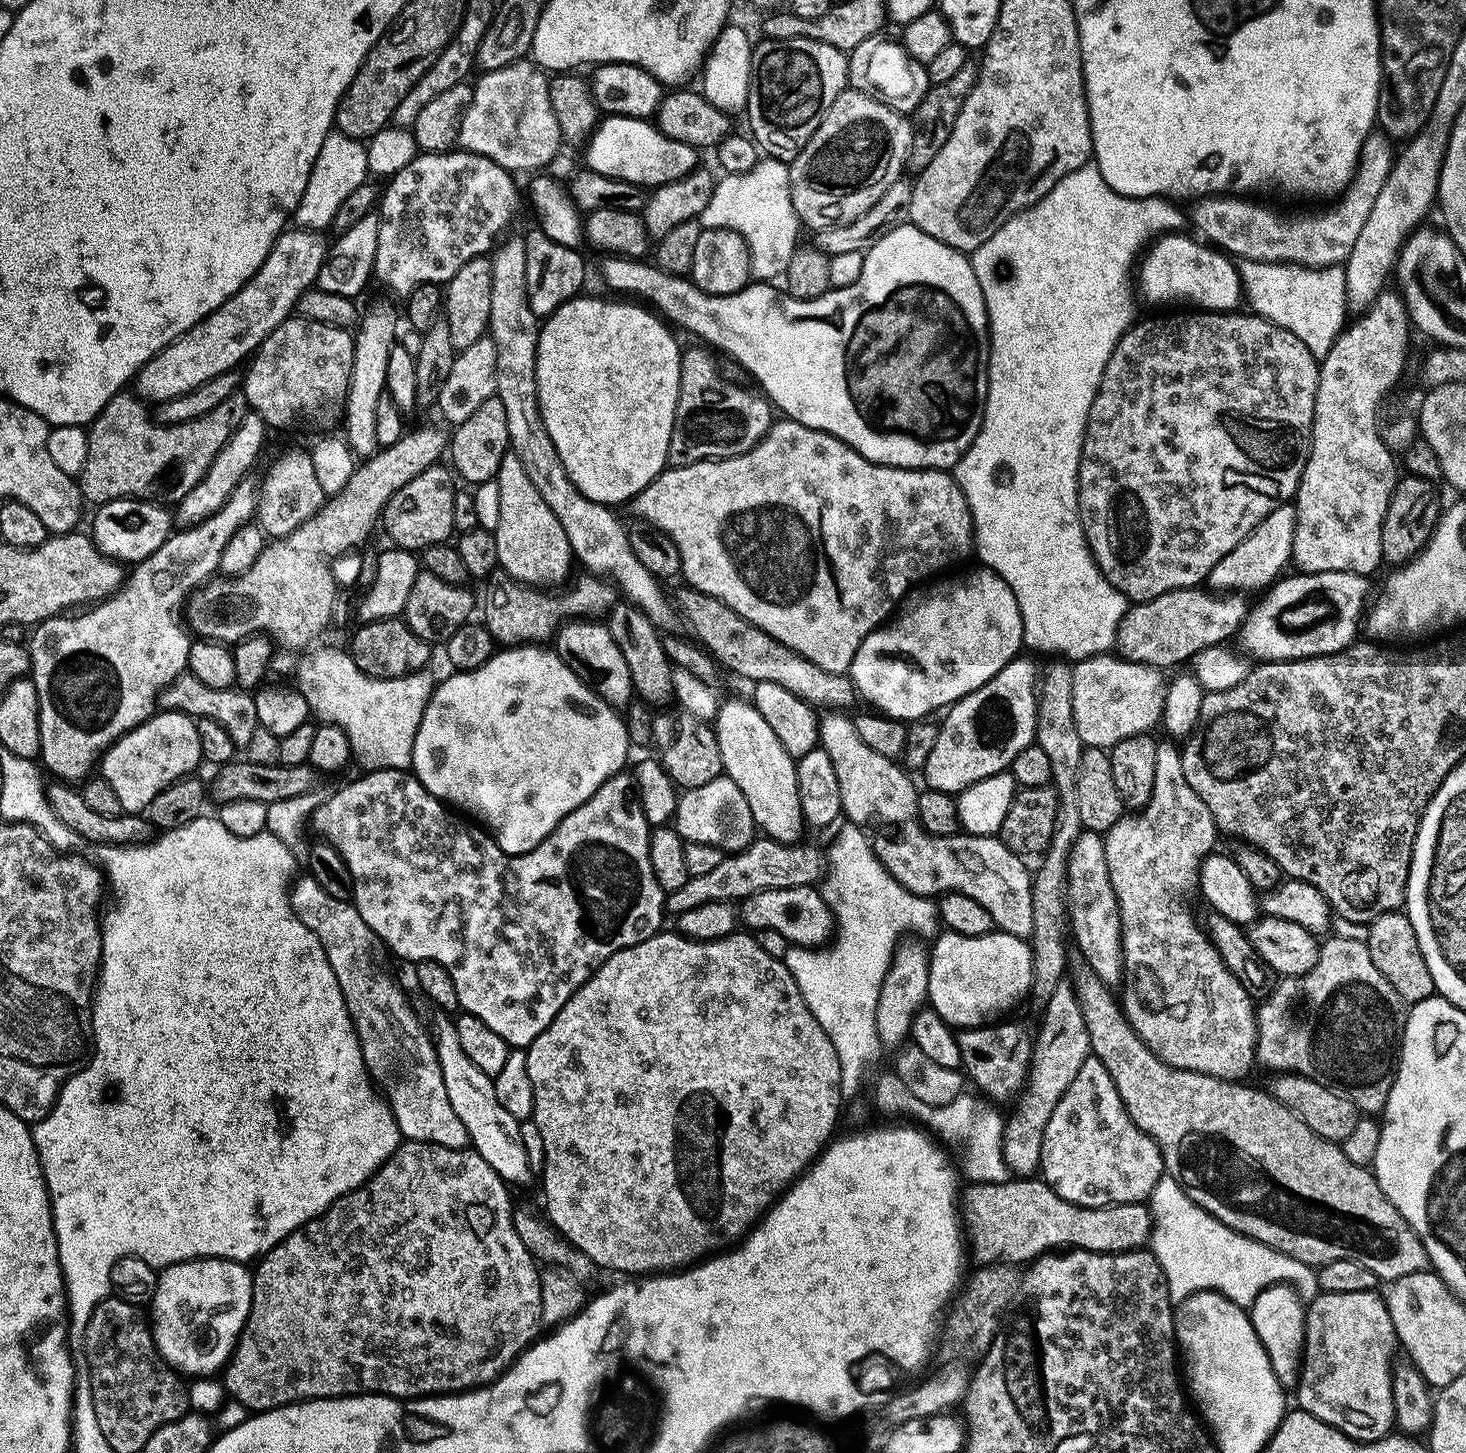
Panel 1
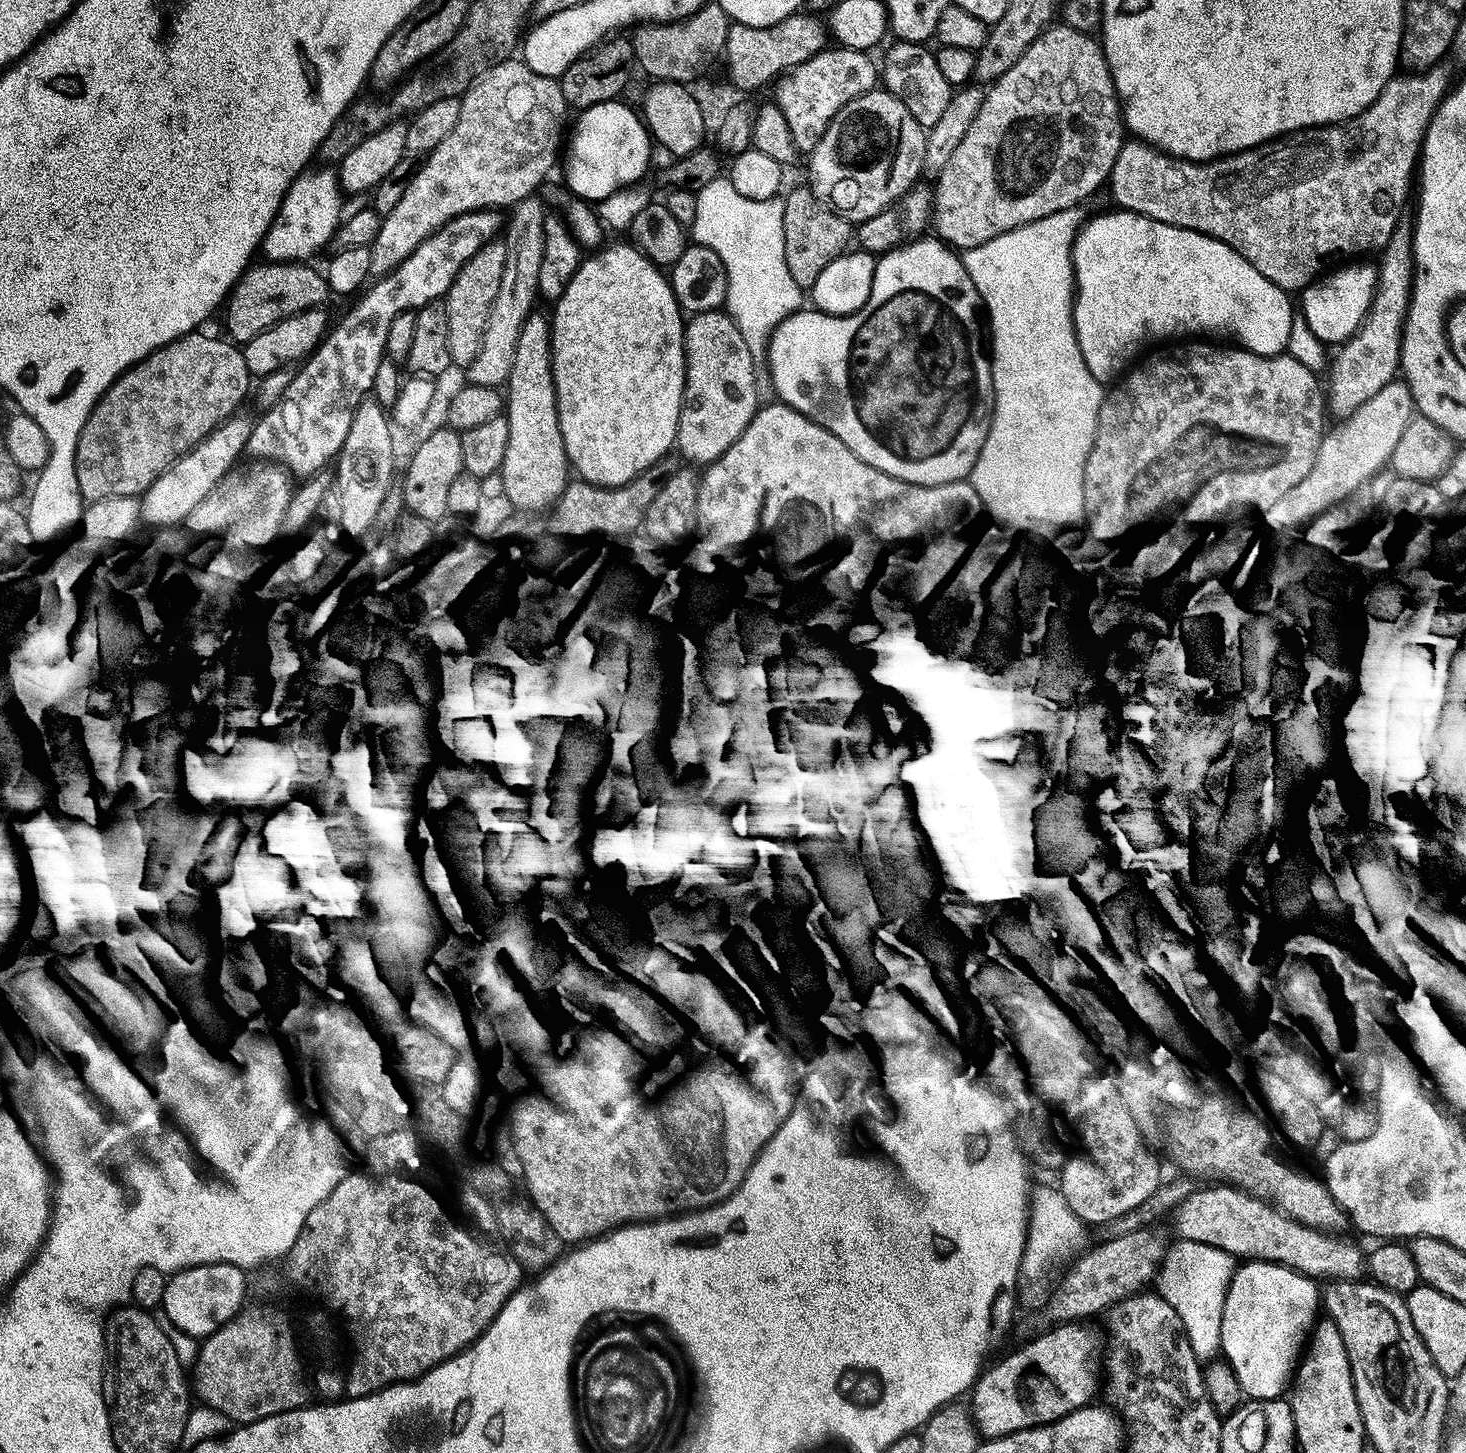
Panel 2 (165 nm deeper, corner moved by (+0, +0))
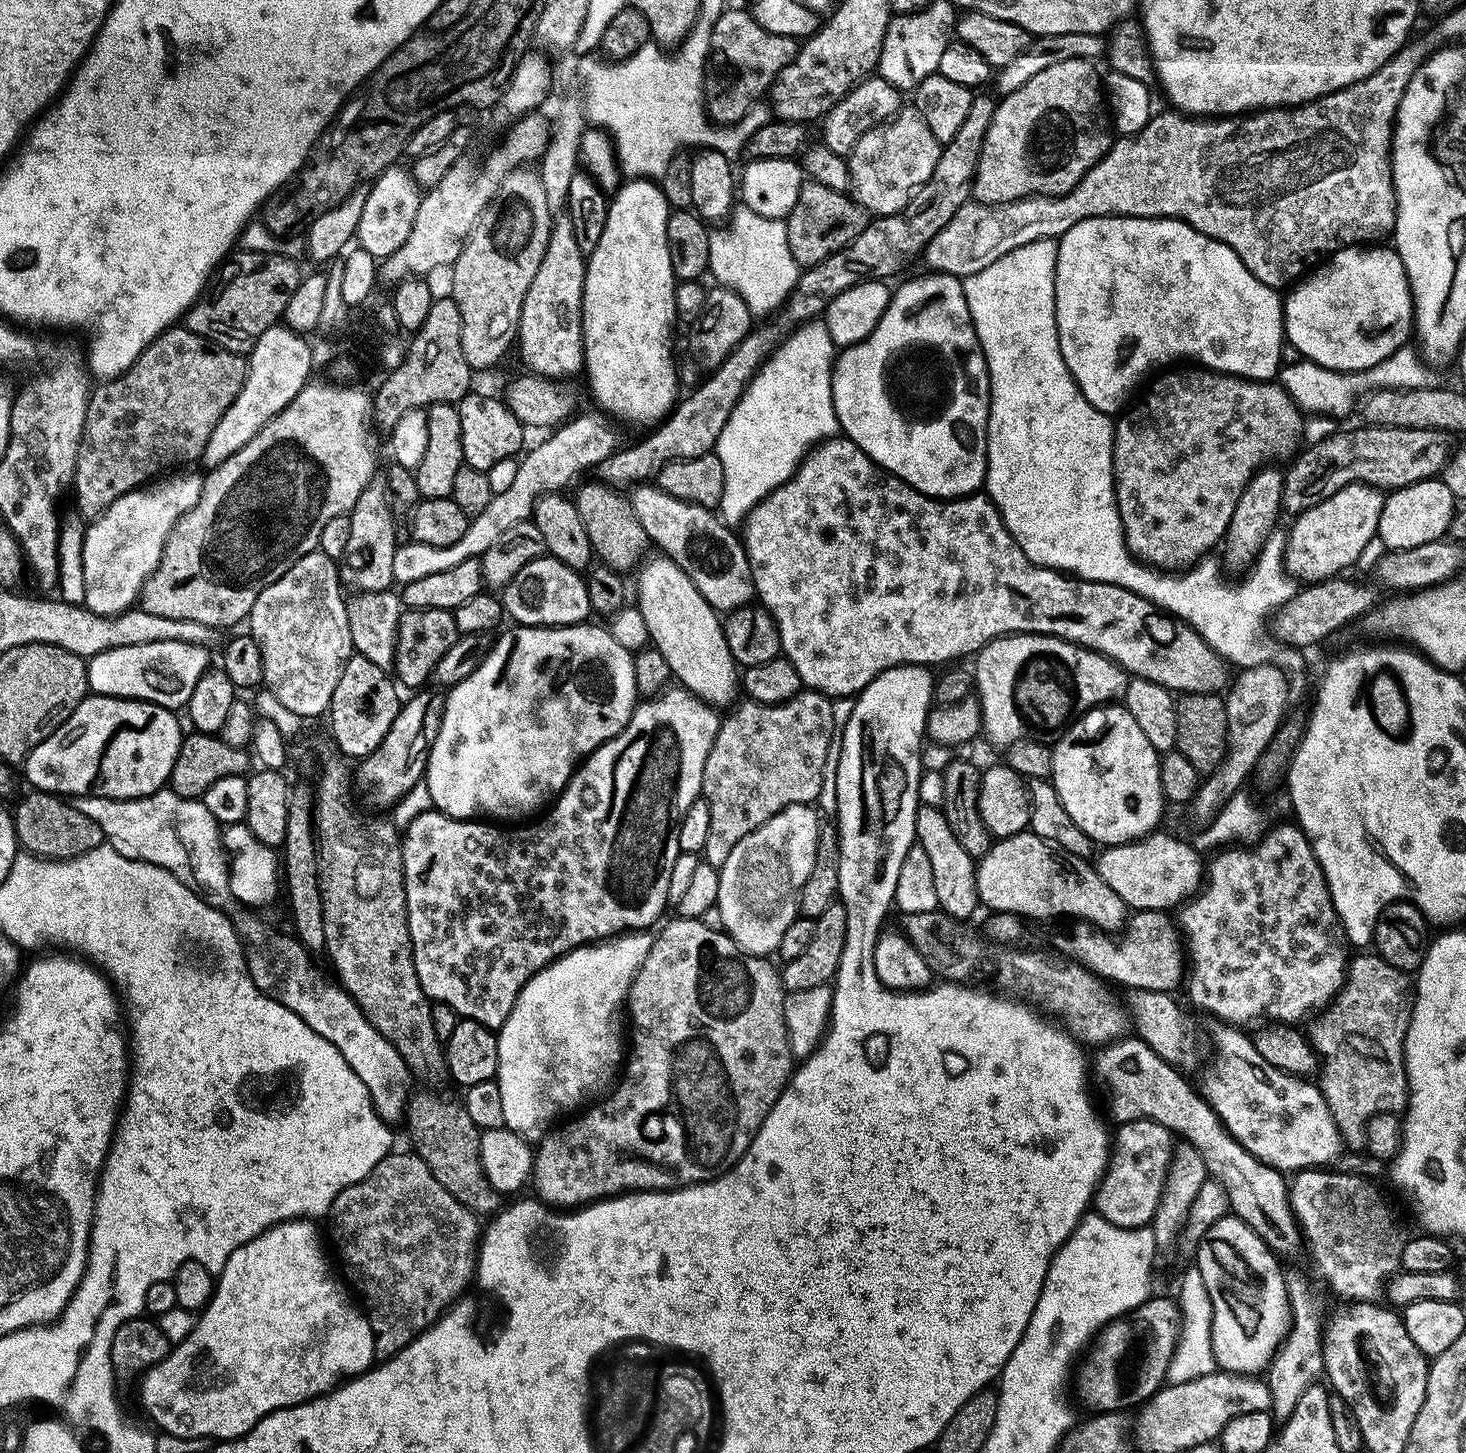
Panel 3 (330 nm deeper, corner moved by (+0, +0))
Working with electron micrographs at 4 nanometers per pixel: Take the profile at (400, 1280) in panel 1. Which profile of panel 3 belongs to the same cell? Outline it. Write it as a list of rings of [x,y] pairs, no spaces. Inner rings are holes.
[[[399,1150],[384,1156],[366,1178],[341,1190],[332,1203],[331,1216],[332,1244],[344,1267],[343,1279],[362,1301],[374,1334],[377,1357],[399,1354],[411,1340],[431,1328],[449,1305],[465,1295],[467,1284],[473,1283],[482,1235],[477,1215],[439,1184],[424,1163],[404,1164],[404,1156]]]

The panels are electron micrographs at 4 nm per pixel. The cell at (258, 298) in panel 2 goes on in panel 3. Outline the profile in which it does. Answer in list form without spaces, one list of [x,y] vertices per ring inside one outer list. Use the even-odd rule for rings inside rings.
[[[236,250],[220,265],[211,281],[210,290],[200,293],[186,313],[186,327],[194,334],[214,342],[231,352],[247,354],[252,351],[258,339],[266,330],[277,327],[278,321],[290,302],[290,294],[298,290],[302,279],[299,263],[295,259],[279,256],[277,253],[245,252]]]

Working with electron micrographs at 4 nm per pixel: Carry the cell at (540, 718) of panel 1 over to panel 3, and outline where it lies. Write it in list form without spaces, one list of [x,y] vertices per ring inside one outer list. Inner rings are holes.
[[[592,622],[570,624],[567,628],[512,626],[509,632],[504,632],[501,636],[497,635],[491,650],[478,666],[478,670],[474,670],[474,674],[470,674],[470,678],[451,685],[450,691],[447,693],[442,714],[442,726],[438,730],[438,738],[434,738],[434,746],[428,755],[426,785],[428,784],[429,798],[436,803],[433,805],[439,811],[448,816],[455,816],[458,820],[495,818],[497,821],[516,820],[519,816],[530,815],[535,808],[542,807],[544,803],[547,805],[553,797],[563,792],[581,761],[598,746],[602,746],[607,740],[614,739],[628,725],[632,711],[638,703],[632,658],[633,653],[629,652],[627,648],[623,648],[607,627],[595,628]]]

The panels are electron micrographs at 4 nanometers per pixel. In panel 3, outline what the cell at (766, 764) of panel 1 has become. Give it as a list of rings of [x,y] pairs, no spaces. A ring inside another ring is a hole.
[[[656,554],[653,560],[645,559],[639,565],[639,572],[640,577],[636,580],[635,603],[639,607],[642,618],[646,618],[649,641],[662,654],[662,658],[666,658],[673,677],[706,704],[721,706],[720,704],[729,703],[728,705],[731,705],[738,696],[738,665],[730,654],[730,646],[726,646],[724,626],[716,609],[708,605],[706,598],[702,598],[702,594],[698,594],[694,582],[690,582],[686,573],[663,554]]]

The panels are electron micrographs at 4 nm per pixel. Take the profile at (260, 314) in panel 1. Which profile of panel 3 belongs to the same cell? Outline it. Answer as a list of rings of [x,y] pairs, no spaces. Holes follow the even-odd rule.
[[[400,167],[387,168],[375,177],[373,184],[376,185],[368,188],[366,206],[362,206],[362,218],[358,218],[355,243],[380,262],[394,254],[409,237],[422,197],[422,189],[414,182],[411,171]]]

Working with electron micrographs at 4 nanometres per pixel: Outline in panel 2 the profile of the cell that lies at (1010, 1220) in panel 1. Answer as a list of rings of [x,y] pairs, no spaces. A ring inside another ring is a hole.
[[[1231,1186],[1201,1187],[1173,1209],[1170,1221],[1179,1239],[1214,1246],[1234,1258],[1244,1256],[1245,1261],[1280,1264],[1316,1282],[1356,1282],[1366,1268],[1365,1253],[1360,1253],[1350,1241],[1299,1224],[1264,1200]]]

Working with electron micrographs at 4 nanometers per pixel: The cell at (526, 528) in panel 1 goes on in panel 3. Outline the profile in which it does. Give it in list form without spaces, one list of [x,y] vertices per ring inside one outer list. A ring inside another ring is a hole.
[[[567,214],[555,217],[550,242],[546,246],[546,254],[542,258],[542,266],[538,266],[538,274],[534,274],[534,282],[530,282],[530,290],[526,290],[526,298],[522,298],[522,314],[520,315],[520,331],[518,333],[518,349],[520,360],[529,373],[544,376],[548,380],[567,381],[568,376],[580,376],[584,366],[584,335],[582,334],[582,294],[586,278],[586,254],[578,250],[578,238],[574,238],[574,226]]]

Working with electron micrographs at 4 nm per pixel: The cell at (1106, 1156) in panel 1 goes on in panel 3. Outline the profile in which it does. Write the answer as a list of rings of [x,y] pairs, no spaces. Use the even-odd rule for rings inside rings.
[[[1135,1120],[1119,1125],[1110,1140],[1108,1169],[1096,1188],[1095,1215],[1123,1228],[1149,1227],[1164,1193],[1173,1151],[1174,1134],[1158,1122]]]

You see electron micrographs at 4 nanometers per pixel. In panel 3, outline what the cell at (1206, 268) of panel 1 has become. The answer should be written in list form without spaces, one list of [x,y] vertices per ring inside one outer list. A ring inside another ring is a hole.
[[[1141,216],[1086,218],[1082,222],[1070,226],[1070,230],[1066,230],[1066,234],[1059,237],[1056,246],[1056,325],[1058,326],[1058,342],[1062,350],[1062,358],[1070,370],[1078,390],[1082,390],[1082,394],[1086,398],[1086,402],[1090,402],[1090,406],[1109,414],[1119,413],[1125,407],[1124,399],[1127,398],[1128,392],[1134,391],[1136,387],[1138,387],[1137,389],[1141,387],[1140,379],[1147,372],[1155,373],[1157,370],[1175,365],[1177,362],[1191,362],[1201,368],[1209,368],[1211,372],[1224,372],[1228,376],[1240,376],[1244,380],[1275,381],[1282,367],[1280,352],[1286,343],[1284,305],[1281,293],[1277,289],[1266,286],[1258,278],[1254,278],[1254,274],[1250,274],[1250,270],[1246,270],[1246,266],[1242,266],[1242,258],[1238,258],[1238,254],[1234,254],[1234,250],[1230,250],[1230,246],[1194,230],[1188,224],[1183,224],[1181,220],[1151,220]]]

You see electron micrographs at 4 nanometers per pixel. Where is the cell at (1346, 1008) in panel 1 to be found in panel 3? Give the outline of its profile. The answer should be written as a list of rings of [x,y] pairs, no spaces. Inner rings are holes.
[[[1368,954],[1351,957],[1348,975],[1344,978],[1340,993],[1306,1029],[1306,1036],[1320,1059],[1319,1090],[1340,1131],[1343,1147],[1353,1152],[1365,1151],[1368,1119],[1379,1111],[1403,1113],[1408,1107],[1409,1093],[1408,1075],[1404,1069],[1404,1039],[1408,1033],[1408,1017],[1413,1001],[1410,995],[1410,976],[1390,966],[1390,962],[1386,962],[1379,954],[1364,955]]]

